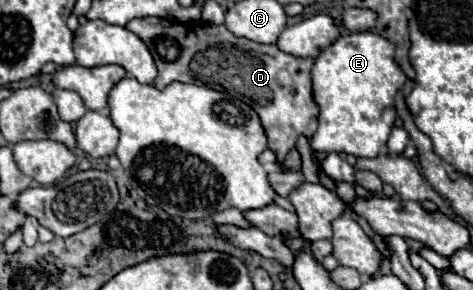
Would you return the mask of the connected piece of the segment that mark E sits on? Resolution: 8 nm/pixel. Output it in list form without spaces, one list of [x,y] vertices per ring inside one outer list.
[[[378,32],[340,36],[312,66],[314,100],[320,106],[318,130],[310,142],[314,152],[346,152],[362,158],[378,156],[390,138],[396,120],[394,96],[406,82],[406,74],[394,60],[396,46]]]

